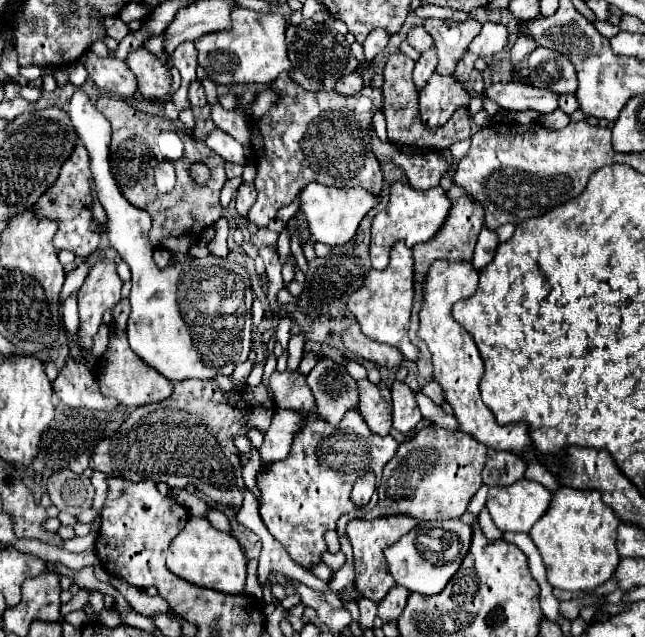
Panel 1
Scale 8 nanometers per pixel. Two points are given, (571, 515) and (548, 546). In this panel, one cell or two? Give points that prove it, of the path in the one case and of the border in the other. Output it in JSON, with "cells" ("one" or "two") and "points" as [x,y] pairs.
{"cells":"one","points":[[563,531]]}

